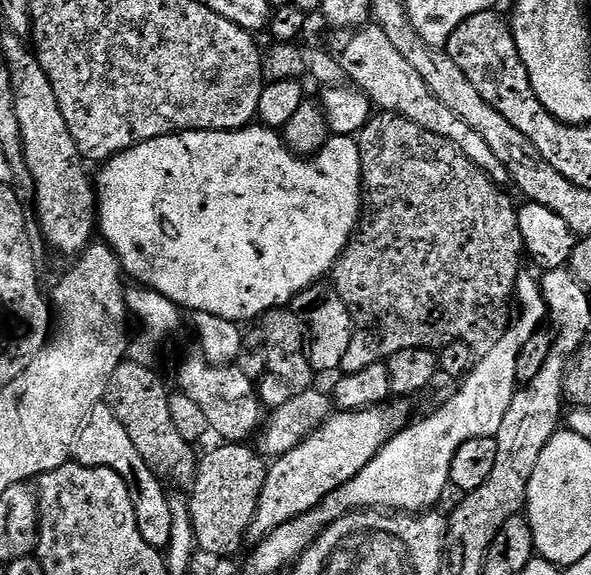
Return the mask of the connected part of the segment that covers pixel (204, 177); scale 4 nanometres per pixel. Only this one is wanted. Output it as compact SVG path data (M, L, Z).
M249 126L247 128L239 128L236 132L176 132L173 136L163 136L162 138L154 138L142 142L138 146L134 146L126 152L120 153L119 156L112 157L103 165L104 168L100 172L100 180L98 176L98 232L101 237L116 251L116 256L120 260L121 269L129 277L132 276L137 281L137 285L145 288L151 288L153 292L162 294L166 298L170 298L181 309L187 310L192 308L193 313L205 312L206 314L214 314L218 318L226 318L237 322L245 322L244 320L252 320L263 317L265 312L270 312L274 308L282 308L291 305L291 300L299 294L303 288L308 288L311 284L316 284L320 279L327 277L332 269L336 266L336 259L344 255L344 248L350 243L353 235L362 219L362 201L366 191L366 177L362 170L362 162L360 161L360 141L356 136L332 136L327 146L321 150L320 155L311 158L296 156L288 147L284 145L284 137L277 129L266 128L263 126Z

